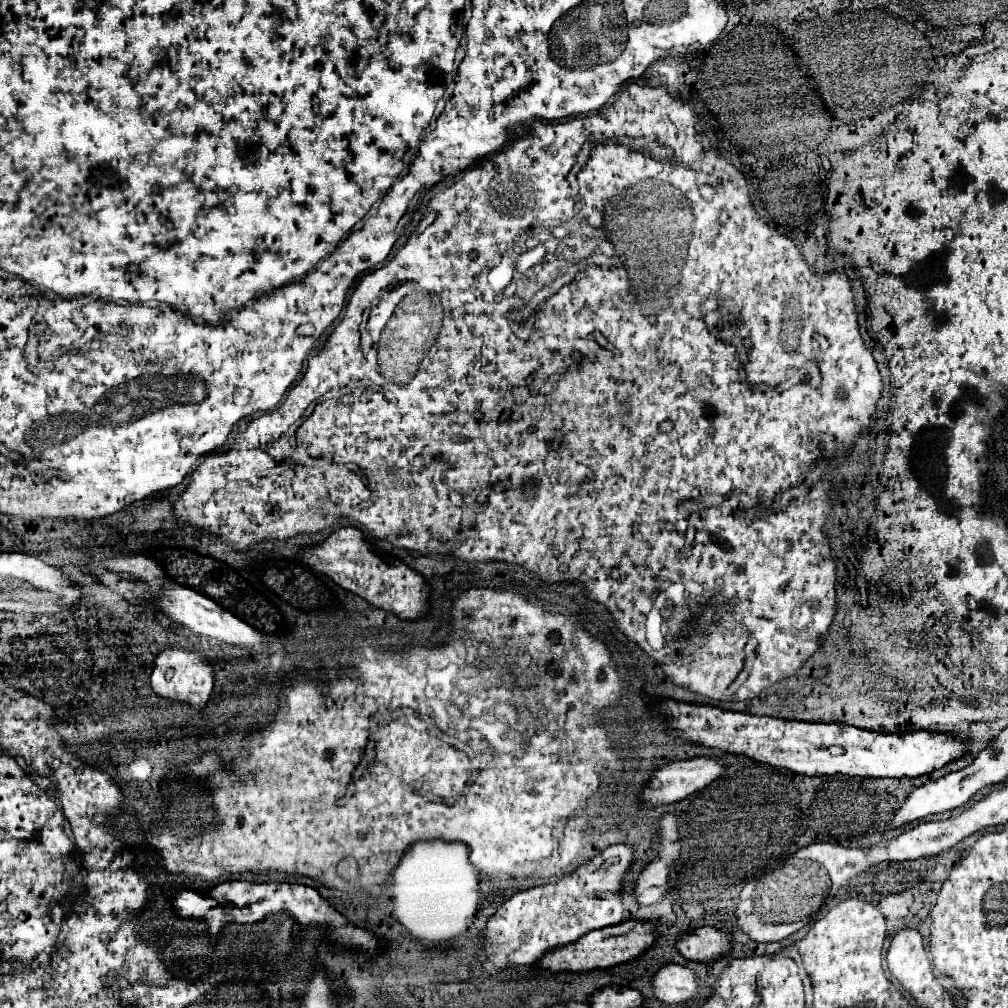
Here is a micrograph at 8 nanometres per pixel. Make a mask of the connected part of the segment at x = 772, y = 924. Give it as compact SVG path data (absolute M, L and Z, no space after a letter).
M739 917L739 927L757 943L771 943L785 939L785 933L793 935L793 929L803 929L811 923L813 917L805 917L805 921L793 921L799 925L781 925L781 921L761 921L761 917Z

